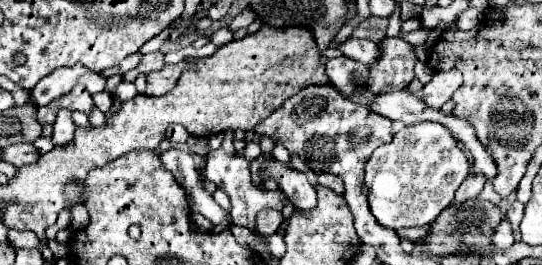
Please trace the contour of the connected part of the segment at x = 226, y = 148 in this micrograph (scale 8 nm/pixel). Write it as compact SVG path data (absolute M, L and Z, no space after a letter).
M224 132L224 142L218 150L210 150L206 156L206 168L204 168L204 180L212 180L220 190L224 190L232 200L232 222L236 226L244 226L248 230L256 230L256 214L262 208L278 208L284 210L288 198L282 192L266 192L260 188L254 188L250 182L250 162L246 158L238 158L236 150L232 146L232 132Z

